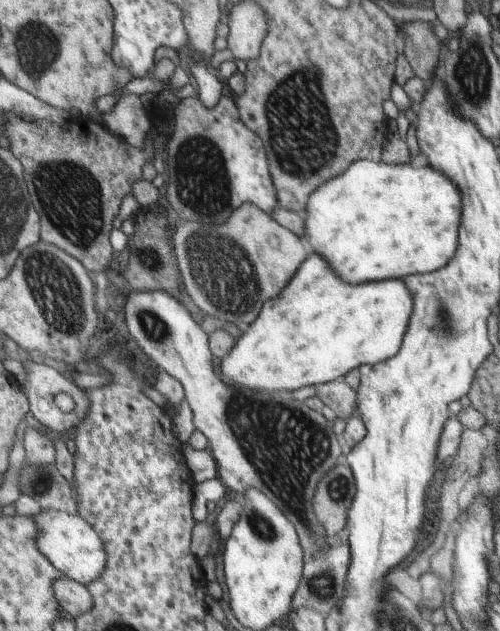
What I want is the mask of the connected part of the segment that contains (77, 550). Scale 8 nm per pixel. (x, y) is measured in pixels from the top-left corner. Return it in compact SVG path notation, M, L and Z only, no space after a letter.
M43 510L32 516L38 524L38 550L46 556L56 570L60 570L66 577L86 585L94 582L104 574L108 564L108 551L98 532L79 514L70 514L66 511Z

